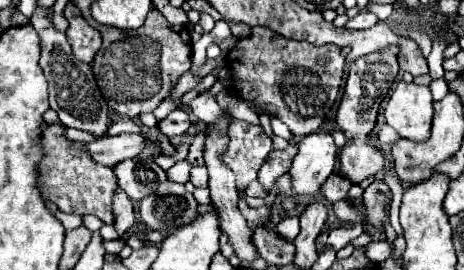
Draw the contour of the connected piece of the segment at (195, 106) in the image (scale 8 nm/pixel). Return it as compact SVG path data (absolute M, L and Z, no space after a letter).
M199 92L189 104L187 104L187 110L199 120L199 122L213 122L219 114L221 109L216 99L209 94Z

